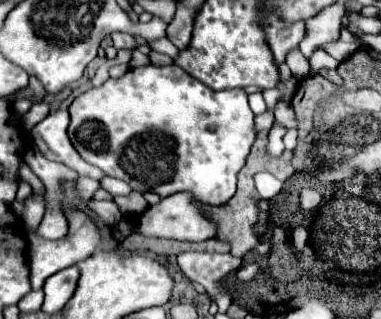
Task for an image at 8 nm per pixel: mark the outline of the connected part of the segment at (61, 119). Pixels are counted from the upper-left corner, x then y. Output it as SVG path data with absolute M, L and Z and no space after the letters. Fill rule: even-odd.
M57 109L51 111L41 123L37 123L31 133L33 139L39 147L39 151L57 163L63 163L77 171L81 177L91 177L91 179L103 179L105 173L81 159L81 155L71 147L71 141L67 137L67 125L69 125L69 111L67 109Z

